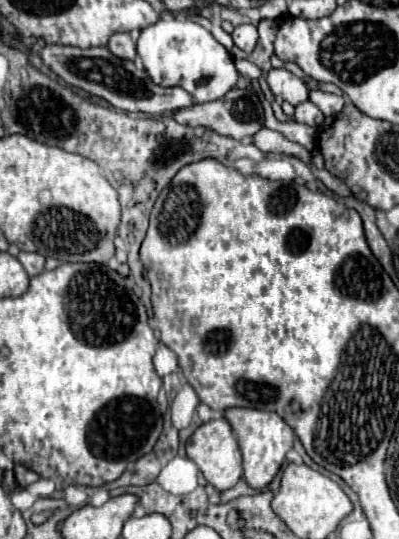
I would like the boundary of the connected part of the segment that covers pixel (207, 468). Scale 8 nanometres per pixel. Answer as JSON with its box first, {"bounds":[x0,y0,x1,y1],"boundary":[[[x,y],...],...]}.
{"bounds":[187,417,243,491],"boundary":[[[225,417],[213,419],[203,423],[187,441],[187,457],[199,467],[199,471],[203,473],[203,477],[207,479],[207,483],[211,483],[215,489],[225,491],[231,489],[243,475],[243,467],[241,467],[241,451],[235,439],[235,433],[229,425],[229,421]]]}

